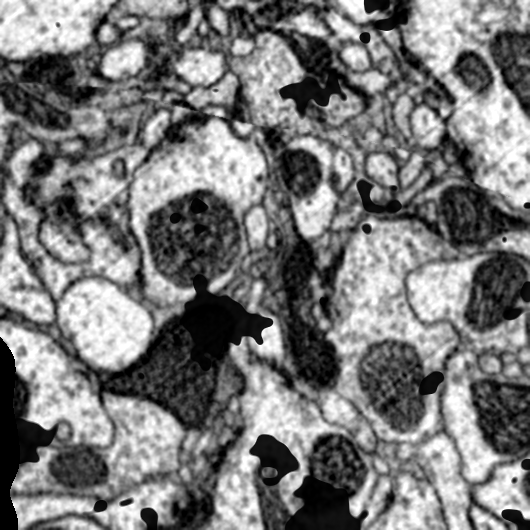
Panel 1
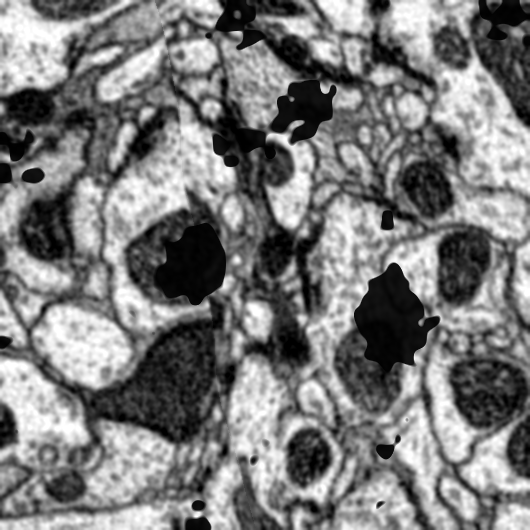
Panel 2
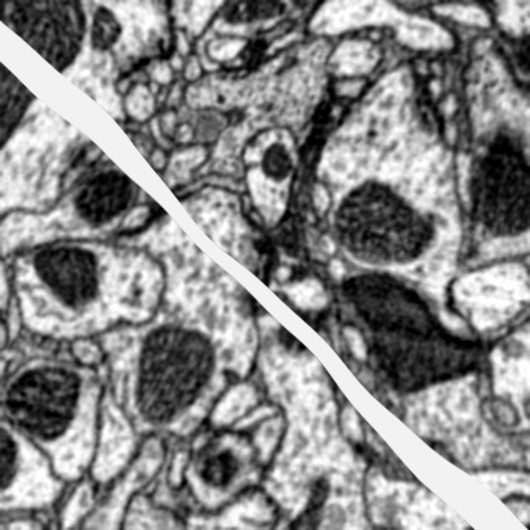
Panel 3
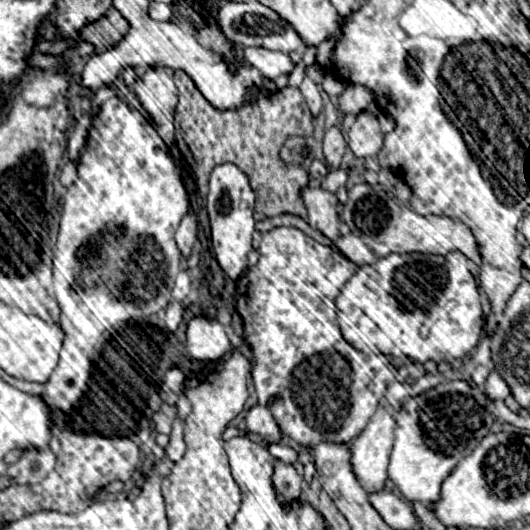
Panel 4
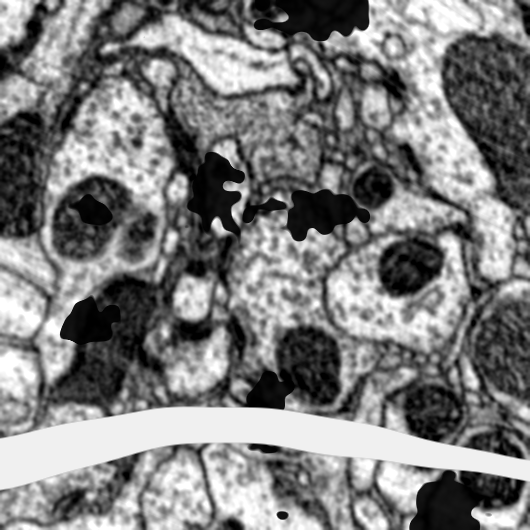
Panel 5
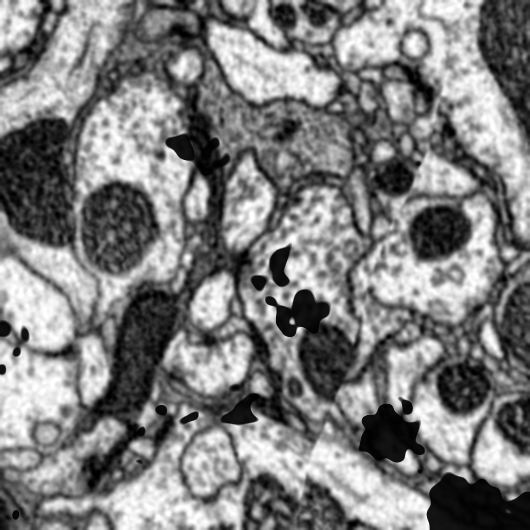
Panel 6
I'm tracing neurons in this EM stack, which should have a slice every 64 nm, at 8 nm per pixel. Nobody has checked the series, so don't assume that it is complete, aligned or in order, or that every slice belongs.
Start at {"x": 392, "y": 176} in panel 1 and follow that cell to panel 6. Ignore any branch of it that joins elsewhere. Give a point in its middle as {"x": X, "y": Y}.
{"x": 356, "y": 190}

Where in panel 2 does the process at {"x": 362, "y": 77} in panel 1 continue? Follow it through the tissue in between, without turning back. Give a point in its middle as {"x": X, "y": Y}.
{"x": 386, "y": 74}

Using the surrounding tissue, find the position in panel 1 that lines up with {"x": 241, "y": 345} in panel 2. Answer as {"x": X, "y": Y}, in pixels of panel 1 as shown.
{"x": 254, "y": 355}

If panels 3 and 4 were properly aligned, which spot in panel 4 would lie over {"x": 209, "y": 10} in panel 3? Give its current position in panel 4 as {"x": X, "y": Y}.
{"x": 295, "y": 22}

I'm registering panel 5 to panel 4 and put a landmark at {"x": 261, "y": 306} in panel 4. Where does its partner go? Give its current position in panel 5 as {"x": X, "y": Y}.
{"x": 250, "y": 274}

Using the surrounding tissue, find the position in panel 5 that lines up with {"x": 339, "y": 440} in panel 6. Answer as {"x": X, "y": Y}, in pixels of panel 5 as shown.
{"x": 303, "y": 501}

